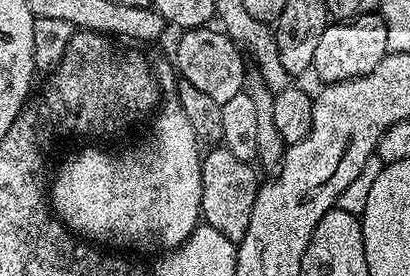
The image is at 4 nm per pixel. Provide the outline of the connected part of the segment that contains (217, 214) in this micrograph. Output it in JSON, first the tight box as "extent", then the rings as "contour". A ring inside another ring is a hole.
{"extent":[201,147,261,243],"contour":[[[211,147],[202,154],[201,160],[201,217],[206,228],[217,231],[225,239],[238,243],[245,239],[245,230],[249,227],[249,215],[253,215],[253,203],[257,199],[257,191],[261,184],[261,177],[255,174],[255,165],[250,161],[237,159],[233,151],[222,147]]]}

